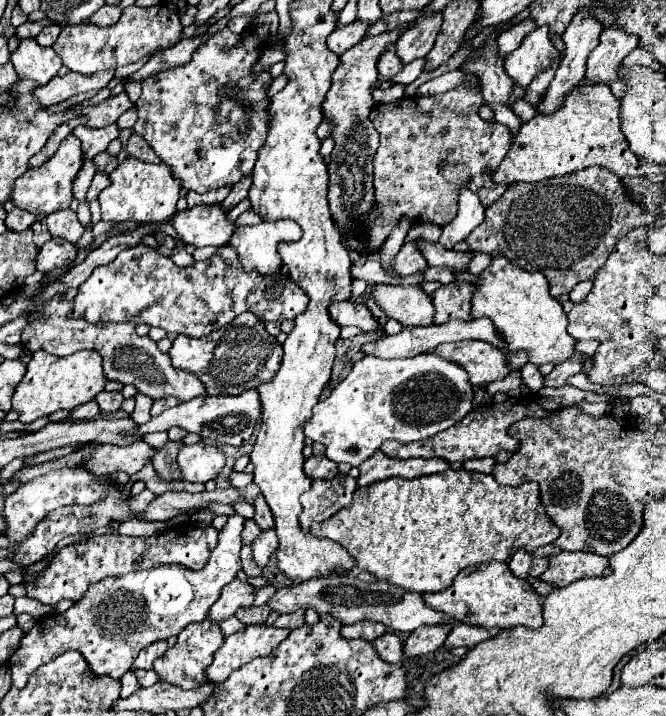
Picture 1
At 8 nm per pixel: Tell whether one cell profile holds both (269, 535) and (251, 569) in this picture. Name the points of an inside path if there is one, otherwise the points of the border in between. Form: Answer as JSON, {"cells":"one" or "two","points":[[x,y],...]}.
{"cells":"two","points":[[251,546],[253,549],[254,562],[256,562],[256,564],[258,564],[258,566],[262,569]]}

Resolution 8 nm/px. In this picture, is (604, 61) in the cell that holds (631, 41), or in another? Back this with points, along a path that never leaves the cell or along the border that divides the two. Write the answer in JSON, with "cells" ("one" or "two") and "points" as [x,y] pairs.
{"cells":"one","points":[[615,59]]}

